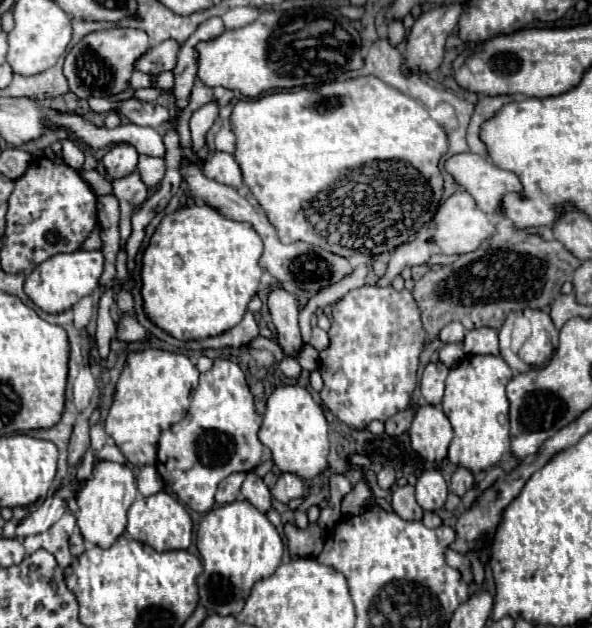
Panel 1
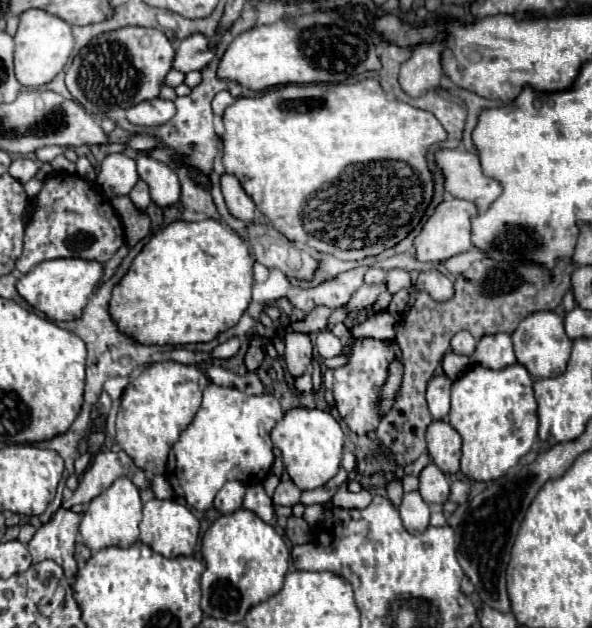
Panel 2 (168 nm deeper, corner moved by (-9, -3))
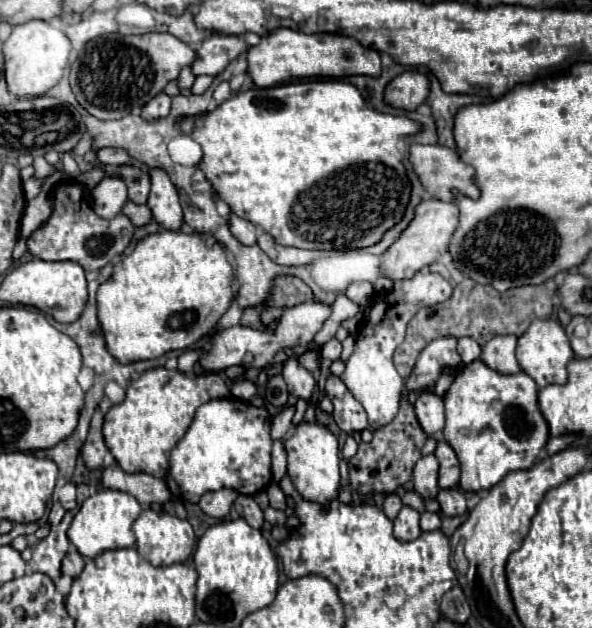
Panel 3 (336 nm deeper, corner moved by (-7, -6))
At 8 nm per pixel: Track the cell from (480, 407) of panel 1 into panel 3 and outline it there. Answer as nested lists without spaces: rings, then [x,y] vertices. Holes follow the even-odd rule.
[[[482,360],[464,366],[454,378],[444,396],[444,440],[460,460],[462,490],[488,490],[508,472],[526,470],[536,464],[536,456],[548,440],[548,424],[538,410],[536,394],[538,386],[526,372],[500,374]]]

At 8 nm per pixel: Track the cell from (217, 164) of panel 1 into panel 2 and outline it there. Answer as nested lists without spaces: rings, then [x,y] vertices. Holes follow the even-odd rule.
[[[224,173],[222,175],[222,195],[226,201],[226,207],[230,211],[232,217],[244,221],[244,223],[252,223],[254,221],[254,203],[252,199],[244,193],[242,185],[238,183],[238,179],[234,175]]]

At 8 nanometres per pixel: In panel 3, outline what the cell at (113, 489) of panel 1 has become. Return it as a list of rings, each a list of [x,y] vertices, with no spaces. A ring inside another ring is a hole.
[[[100,490],[88,500],[84,500],[82,508],[74,516],[70,528],[68,528],[68,538],[70,542],[78,548],[82,556],[98,556],[104,550],[116,550],[116,548],[130,548],[136,544],[136,536],[132,532],[132,522],[140,516],[142,508],[138,500],[120,490]]]

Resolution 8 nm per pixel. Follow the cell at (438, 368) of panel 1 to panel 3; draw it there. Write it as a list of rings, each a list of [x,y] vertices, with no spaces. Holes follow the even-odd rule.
[[[422,392],[414,402],[414,410],[420,426],[428,436],[434,436],[444,428],[444,422],[446,422],[444,400],[434,392]]]

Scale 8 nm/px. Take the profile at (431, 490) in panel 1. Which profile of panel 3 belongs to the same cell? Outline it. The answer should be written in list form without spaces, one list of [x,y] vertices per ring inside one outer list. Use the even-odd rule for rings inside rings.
[[[434,454],[420,458],[416,462],[414,470],[414,490],[424,498],[424,500],[434,500],[440,492],[438,488],[438,460]]]

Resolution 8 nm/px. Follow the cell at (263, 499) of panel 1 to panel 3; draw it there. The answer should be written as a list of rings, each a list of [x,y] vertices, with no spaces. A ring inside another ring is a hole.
[[[240,494],[236,498],[236,502],[232,504],[230,516],[232,518],[248,518],[248,524],[256,526],[256,528],[260,528],[264,524],[264,514],[262,514],[260,506],[256,504],[256,500],[252,496],[244,496],[244,494]]]

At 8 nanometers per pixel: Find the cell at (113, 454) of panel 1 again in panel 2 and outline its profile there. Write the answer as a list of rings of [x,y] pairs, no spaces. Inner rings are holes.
[[[100,451],[96,455],[92,467],[86,469],[74,495],[68,501],[64,501],[62,505],[66,509],[70,509],[78,503],[90,503],[96,495],[106,491],[106,487],[110,487],[110,483],[114,483],[114,479],[118,479],[118,477],[128,477],[138,489],[150,487],[150,479],[146,477],[146,473],[142,469],[138,469],[124,451],[118,451],[118,453]]]

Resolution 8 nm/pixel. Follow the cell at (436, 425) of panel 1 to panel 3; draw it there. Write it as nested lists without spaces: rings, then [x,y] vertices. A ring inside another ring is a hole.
[[[438,440],[436,452],[434,456],[440,462],[440,474],[438,474],[438,486],[440,488],[452,488],[458,486],[458,478],[460,478],[460,464],[456,458],[456,452],[452,450],[452,446],[446,440]]]

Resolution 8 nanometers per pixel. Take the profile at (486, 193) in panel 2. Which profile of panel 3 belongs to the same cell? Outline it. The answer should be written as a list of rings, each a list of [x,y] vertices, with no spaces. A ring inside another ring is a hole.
[[[412,144],[410,146],[410,162],[416,170],[416,174],[420,176],[426,192],[438,200],[446,200],[446,202],[454,202],[456,194],[454,190],[458,190],[460,194],[478,200],[480,198],[480,188],[474,182],[474,168],[470,164],[464,164],[458,156],[456,150],[450,150],[446,146],[422,146],[422,144]]]

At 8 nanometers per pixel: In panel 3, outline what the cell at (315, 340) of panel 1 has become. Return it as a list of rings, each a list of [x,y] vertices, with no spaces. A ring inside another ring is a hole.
[[[332,338],[330,342],[326,342],[324,346],[322,346],[322,358],[326,358],[326,360],[338,360],[340,358],[340,354],[342,354],[342,344],[336,340],[336,338]]]

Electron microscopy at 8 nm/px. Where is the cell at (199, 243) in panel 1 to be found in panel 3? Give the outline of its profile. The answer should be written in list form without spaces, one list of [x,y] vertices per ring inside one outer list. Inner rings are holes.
[[[160,230],[136,244],[120,264],[114,266],[110,280],[98,290],[98,318],[104,330],[106,348],[118,362],[136,362],[158,358],[170,350],[182,350],[216,328],[222,314],[234,300],[232,290],[234,264],[220,242],[208,244],[202,234],[184,234],[180,230]]]

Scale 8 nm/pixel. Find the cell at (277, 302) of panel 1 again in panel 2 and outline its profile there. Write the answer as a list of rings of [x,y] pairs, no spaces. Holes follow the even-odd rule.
[[[290,333],[286,337],[286,367],[292,377],[300,377],[312,361],[312,343],[304,333]]]

